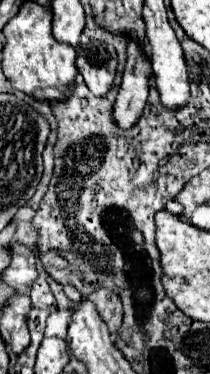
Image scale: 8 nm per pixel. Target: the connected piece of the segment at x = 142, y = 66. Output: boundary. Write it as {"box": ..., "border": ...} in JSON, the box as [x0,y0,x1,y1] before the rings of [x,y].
{"box":[112,42,152,128],"border":[[[130,42],[122,84],[120,84],[116,102],[112,106],[112,120],[116,120],[118,128],[132,128],[132,124],[136,124],[136,120],[142,116],[146,98],[148,98],[150,76],[152,72],[150,72],[148,56],[140,54],[140,48],[136,42]]]}

